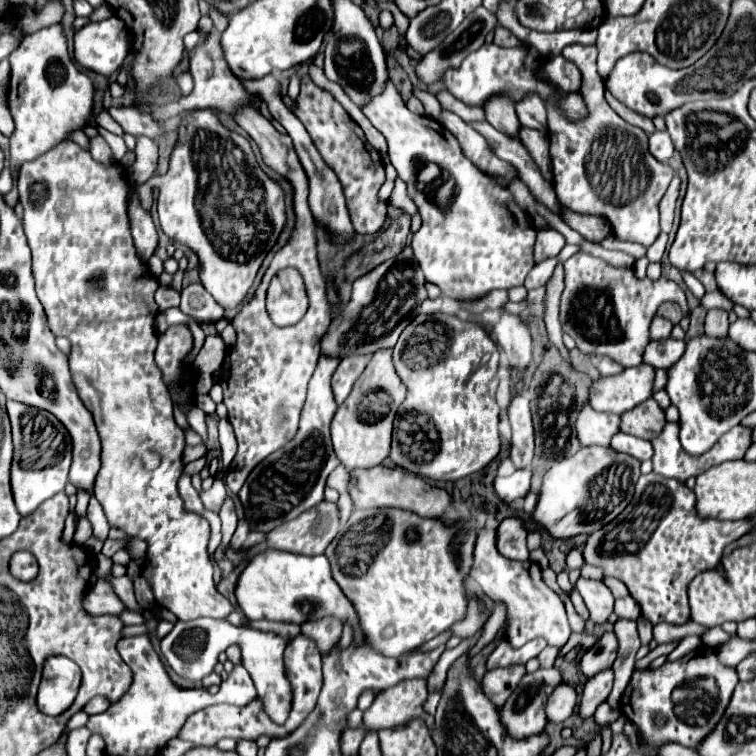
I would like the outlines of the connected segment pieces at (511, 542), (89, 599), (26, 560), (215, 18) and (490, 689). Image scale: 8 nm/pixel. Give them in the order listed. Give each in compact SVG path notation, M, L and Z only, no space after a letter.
M508 516L498 526L498 550L502 556L510 560L524 562L528 560L528 548L526 548L526 528L524 522L516 516Z
M88 592L82 600L82 608L86 614L118 614L124 608L120 598L114 592Z
M14 552L8 568L10 568L10 574L20 582L30 582L38 574L38 564L30 552Z
M210 8L210 18L212 18L214 28L216 28L218 32L224 32L224 30L226 30L226 26L228 26L228 16L226 16L224 12L220 12L220 10L216 10L216 8Z
M524 666L490 670L482 680L482 692L486 694L486 698L492 700L494 706L502 706L506 702L506 696L510 696L510 692L518 686L518 680L522 680L524 674Z

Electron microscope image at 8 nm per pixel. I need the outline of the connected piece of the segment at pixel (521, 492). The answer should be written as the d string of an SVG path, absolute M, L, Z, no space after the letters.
M528 468L526 470L516 470L514 474L510 474L506 478L498 476L494 480L494 490L504 502L510 504L514 500L524 498L530 492L530 480L532 480L532 472Z

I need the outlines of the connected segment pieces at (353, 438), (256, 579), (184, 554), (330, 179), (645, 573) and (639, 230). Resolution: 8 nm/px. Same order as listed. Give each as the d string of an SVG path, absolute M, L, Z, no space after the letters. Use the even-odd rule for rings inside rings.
M380 348L372 354L362 376L354 382L350 396L346 398L342 410L334 414L332 420L332 446L340 464L348 470L370 468L380 464L390 454L392 422L398 406L406 400L406 386L396 374L392 362L392 348ZM364 402L364 410L360 406Z
M266 550L250 560L244 572L238 578L236 598L240 610L250 620L274 620L274 622L294 622L304 624L310 620L322 620L334 616L344 624L350 624L354 630L354 648L366 646L364 632L358 622L358 614L352 602L342 594L342 588L332 578L330 562L324 554L320 556L302 556L282 550Z
M62 140L60 144L56 144L52 150L48 150L46 154L38 156L38 160L32 160L30 164L24 164L20 168L20 176L18 176L18 194L20 194L20 204L24 206L24 232L28 238L28 246L32 250L32 272L36 278L36 294L38 300L44 306L44 312L48 316L48 326L56 336L64 336L70 340L72 350L68 354L70 358L70 372L72 372L72 380L74 386L78 390L78 396L84 400L84 406L92 412L100 440L102 440L102 468L96 476L94 482L94 496L98 498L98 502L104 508L106 520L110 524L110 528L118 528L122 530L126 536L136 536L140 540L144 540L148 544L146 550L146 572L148 572L148 584L152 586L156 604L160 608L170 610L172 614L176 614L178 620L196 620L202 616L210 616L210 618L226 618L234 608L232 604L218 594L212 574L214 574L214 560L208 556L206 546L208 546L208 538L210 538L210 524L196 512L188 512L184 508L184 500L178 494L178 478L182 476L182 454L184 454L184 432L178 428L178 424L174 422L174 414L172 414L172 400L170 394L166 392L166 386L162 382L162 374L154 362L154 350L158 344L158 332L156 332L156 314L158 314L158 304L154 302L154 292L158 290L158 280L154 280L154 276L150 274L148 266L142 262L142 258L136 252L134 240L132 240L132 232L130 232L130 214L128 214L128 180L126 180L126 172L122 168L122 164L118 164L118 168L110 168L106 164L96 162L88 150L84 150L80 144L76 144L74 140ZM156 458L154 468L148 466L148 462L152 462Z
M264 76L264 78L258 78L258 80L242 80L242 84L244 84L246 92L260 96L268 104L268 110L274 116L274 120L278 120L286 128L286 132L290 134L290 138L294 142L294 148L296 148L296 154L298 154L298 158L300 158L300 162L302 162L302 166L304 166L304 170L308 174L308 180L310 180L310 210L312 210L312 214L314 214L314 218L318 222L328 226L328 230L336 236L336 242L342 244L346 238L350 238L354 234L354 228L352 228L352 222L350 222L350 216L348 216L348 210L346 210L342 184L340 184L338 176L334 172L330 172L330 168L322 160L318 148L314 146L310 134L306 132L302 122L298 120L298 116L292 110L288 110L286 104L282 102L280 82L274 76Z
M650 472L646 476L640 476L640 480L636 482L634 496L632 496L630 504L624 508L624 512L610 524L588 534L586 544L582 548L582 556L584 556L586 564L602 568L604 576L614 576L626 584L630 596L640 606L642 618L646 618L652 624L658 624L658 622L684 624L690 620L688 584L700 572L716 568L716 564L722 558L724 548L730 542L738 540L738 536L742 536L742 532L746 532L746 524L742 524L742 520L726 522L726 520L716 520L716 518L700 518L696 512L696 496L686 484ZM606 536L610 536L610 540L614 540L612 544L616 544L614 554L606 554L602 550L602 540Z
M570 44L562 56L574 62L582 72L582 96L590 108L590 120L570 124L554 108L548 114L550 158L554 168L554 190L566 208L580 214L604 216L616 238L652 246L660 234L658 204L668 190L674 170L658 164L646 148L646 134L622 120L604 98L604 80L597 71L598 50L595 45Z

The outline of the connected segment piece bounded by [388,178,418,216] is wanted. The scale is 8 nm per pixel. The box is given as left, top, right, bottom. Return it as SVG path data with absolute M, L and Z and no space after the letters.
M400 178L394 180L394 190L392 190L392 196L390 196L388 202L390 202L392 206L398 206L398 208L406 210L410 216L414 216L414 214L418 213L416 204L406 196L406 182L400 180Z

